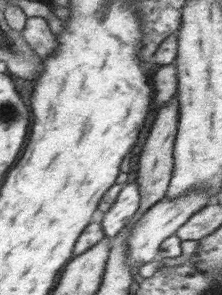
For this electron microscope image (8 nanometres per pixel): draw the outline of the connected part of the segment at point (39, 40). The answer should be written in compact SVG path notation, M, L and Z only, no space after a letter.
M29 17L21 30L21 38L39 58L49 57L57 49L57 37L51 33L45 19Z

